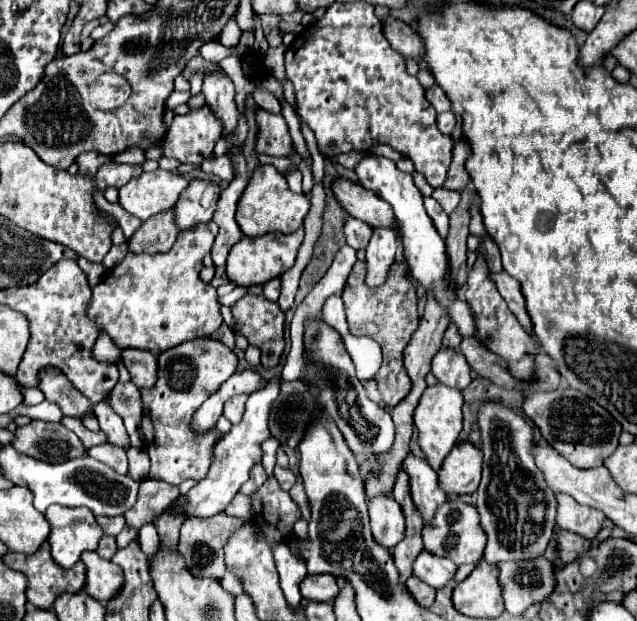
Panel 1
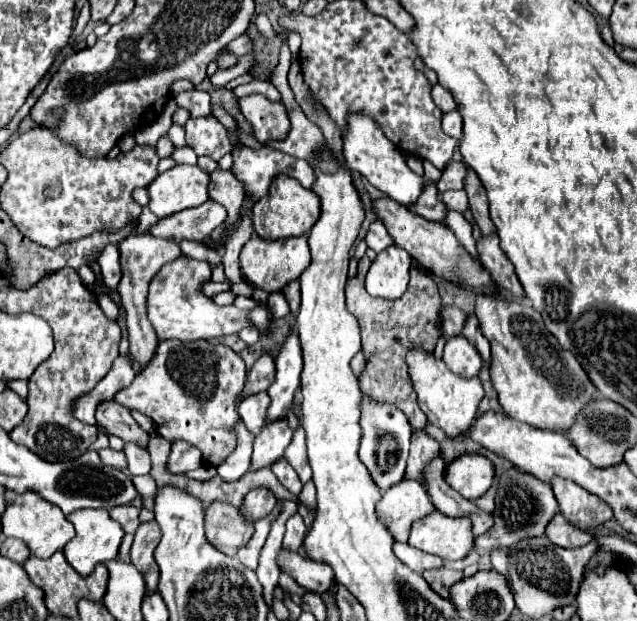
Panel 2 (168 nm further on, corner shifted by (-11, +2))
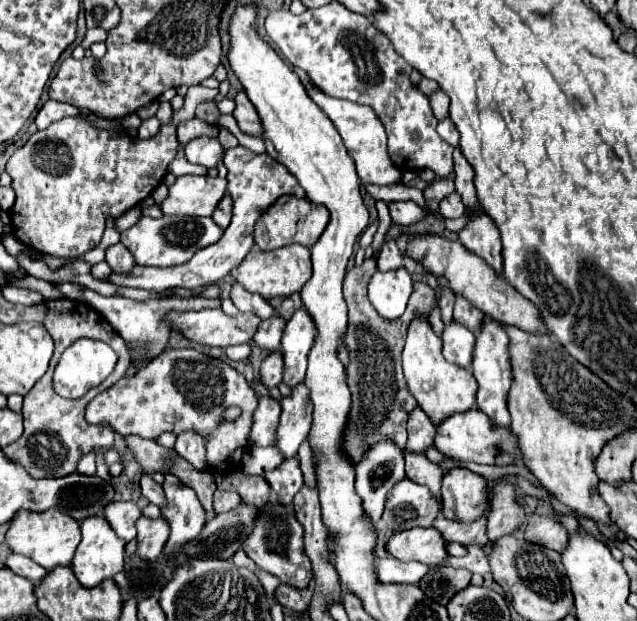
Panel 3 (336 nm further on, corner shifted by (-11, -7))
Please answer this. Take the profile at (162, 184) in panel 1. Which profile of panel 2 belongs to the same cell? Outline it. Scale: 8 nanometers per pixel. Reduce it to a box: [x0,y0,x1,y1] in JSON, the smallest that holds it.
[149,166,209,218]

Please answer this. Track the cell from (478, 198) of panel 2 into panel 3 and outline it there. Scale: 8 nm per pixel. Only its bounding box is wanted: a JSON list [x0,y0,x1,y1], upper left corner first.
[453,147,477,209]

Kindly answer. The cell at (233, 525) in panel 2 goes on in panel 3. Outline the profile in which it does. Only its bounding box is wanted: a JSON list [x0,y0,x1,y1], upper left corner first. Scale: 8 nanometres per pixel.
[213,491,241,513]

